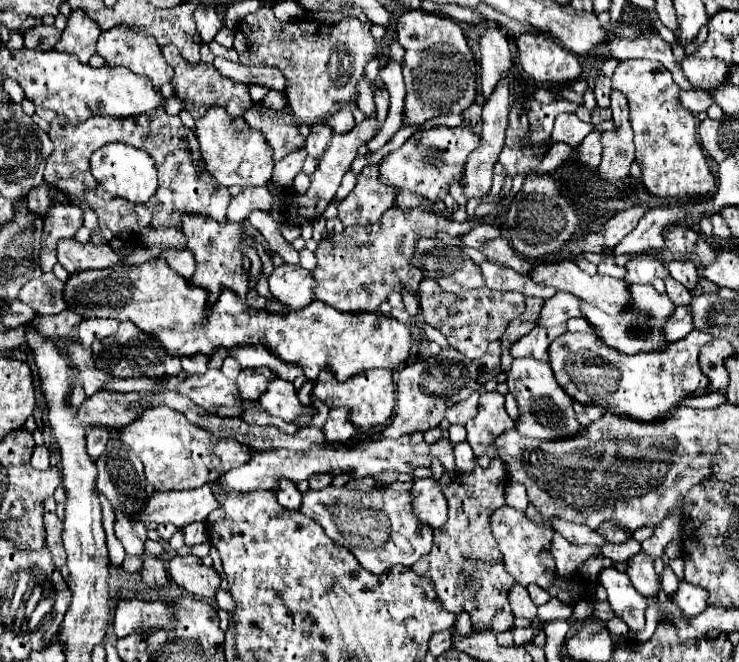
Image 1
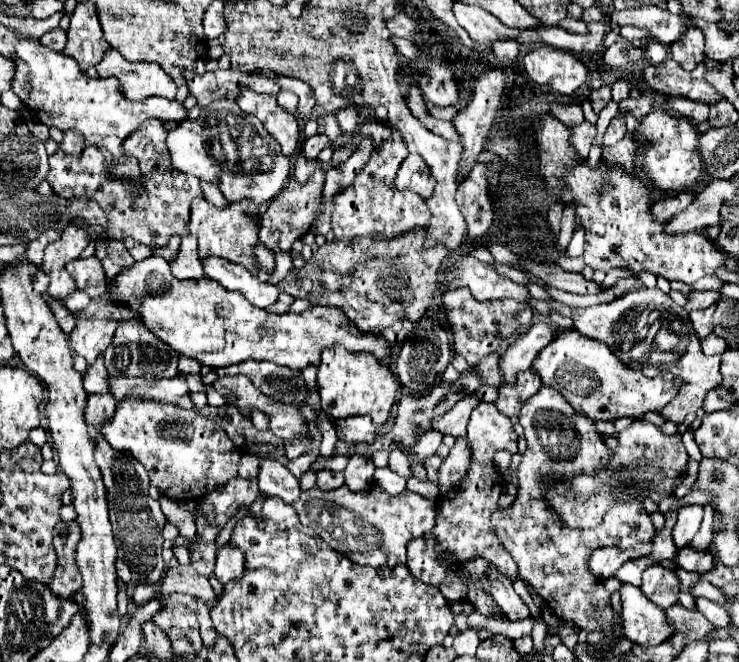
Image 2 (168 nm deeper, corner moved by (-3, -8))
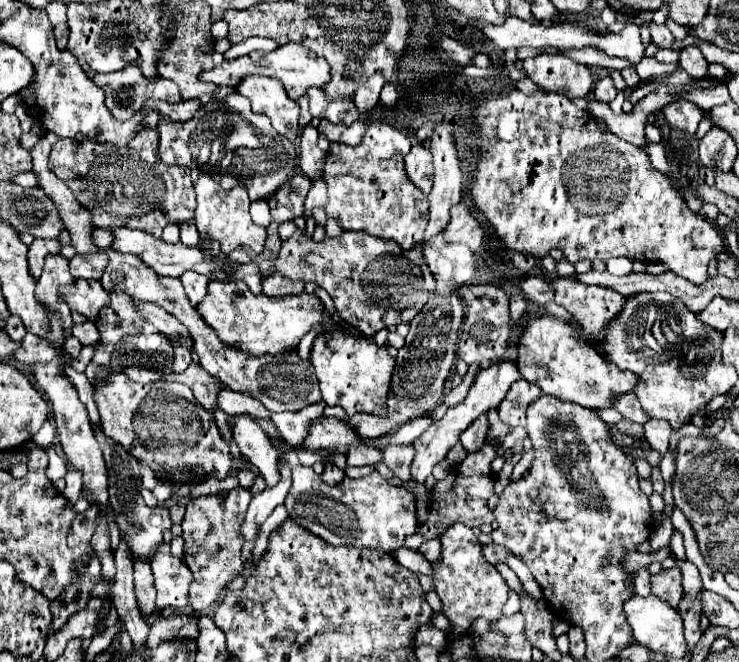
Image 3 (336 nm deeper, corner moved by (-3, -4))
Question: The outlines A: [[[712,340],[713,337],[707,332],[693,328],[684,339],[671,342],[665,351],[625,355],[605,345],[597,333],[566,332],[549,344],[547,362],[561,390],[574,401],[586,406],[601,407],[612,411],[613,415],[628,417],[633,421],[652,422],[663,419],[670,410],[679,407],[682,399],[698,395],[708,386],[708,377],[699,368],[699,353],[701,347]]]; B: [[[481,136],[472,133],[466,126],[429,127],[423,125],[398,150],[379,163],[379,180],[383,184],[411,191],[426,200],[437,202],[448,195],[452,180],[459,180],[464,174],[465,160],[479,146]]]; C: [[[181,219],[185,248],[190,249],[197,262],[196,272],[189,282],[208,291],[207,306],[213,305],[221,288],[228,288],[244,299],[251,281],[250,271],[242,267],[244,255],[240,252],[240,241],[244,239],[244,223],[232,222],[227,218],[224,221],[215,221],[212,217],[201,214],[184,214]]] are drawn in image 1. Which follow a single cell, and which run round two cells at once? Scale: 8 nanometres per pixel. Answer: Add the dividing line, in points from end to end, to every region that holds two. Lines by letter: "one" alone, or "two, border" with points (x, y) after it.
A: one
B: one
C: one

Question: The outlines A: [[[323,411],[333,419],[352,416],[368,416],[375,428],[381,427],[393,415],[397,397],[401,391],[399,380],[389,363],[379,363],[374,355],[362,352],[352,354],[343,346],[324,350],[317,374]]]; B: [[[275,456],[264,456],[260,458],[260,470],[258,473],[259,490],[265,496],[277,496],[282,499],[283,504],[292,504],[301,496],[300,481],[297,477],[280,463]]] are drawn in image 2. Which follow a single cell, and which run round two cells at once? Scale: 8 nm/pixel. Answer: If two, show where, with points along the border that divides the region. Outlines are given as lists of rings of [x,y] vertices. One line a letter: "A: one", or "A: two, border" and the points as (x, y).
A: one
B: one

